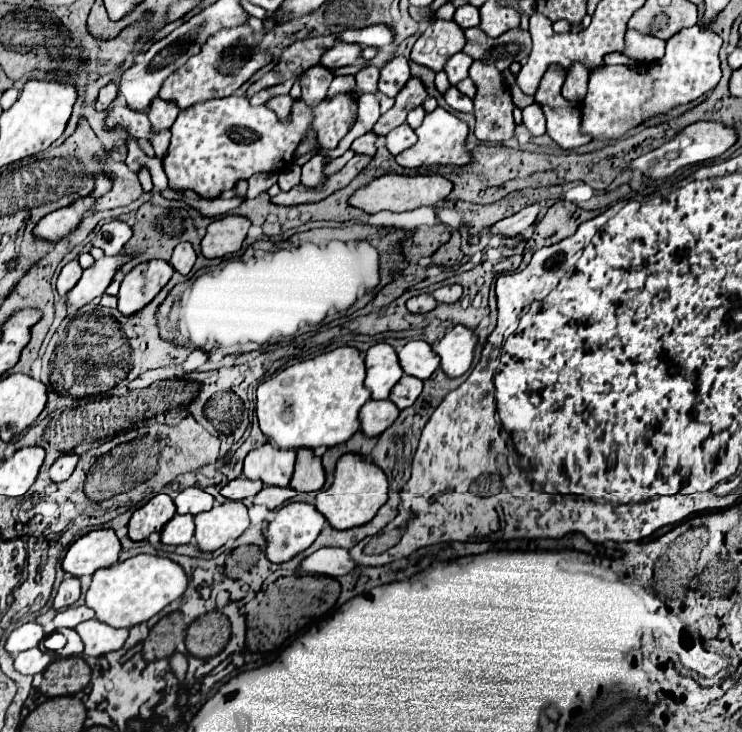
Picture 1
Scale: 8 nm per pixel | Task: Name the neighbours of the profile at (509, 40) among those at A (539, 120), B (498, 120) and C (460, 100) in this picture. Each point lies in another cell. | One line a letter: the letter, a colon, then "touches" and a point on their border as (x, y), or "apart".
A: apart
B: touches (488, 63)
C: apart

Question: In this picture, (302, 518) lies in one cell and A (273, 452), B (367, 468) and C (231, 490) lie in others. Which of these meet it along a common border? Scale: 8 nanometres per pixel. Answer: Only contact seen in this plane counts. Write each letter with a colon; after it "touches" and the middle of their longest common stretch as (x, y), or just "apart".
A: apart
B: touches (320, 513)
C: apart

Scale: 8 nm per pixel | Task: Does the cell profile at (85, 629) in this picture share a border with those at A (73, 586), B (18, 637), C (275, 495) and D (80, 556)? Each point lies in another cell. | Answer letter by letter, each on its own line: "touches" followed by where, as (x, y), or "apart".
A: apart
B: apart
C: apart
D: apart

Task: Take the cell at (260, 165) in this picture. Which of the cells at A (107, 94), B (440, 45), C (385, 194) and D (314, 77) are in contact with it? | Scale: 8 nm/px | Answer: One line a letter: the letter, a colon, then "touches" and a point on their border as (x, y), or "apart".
A: apart
B: apart
C: apart
D: touches (312, 103)

